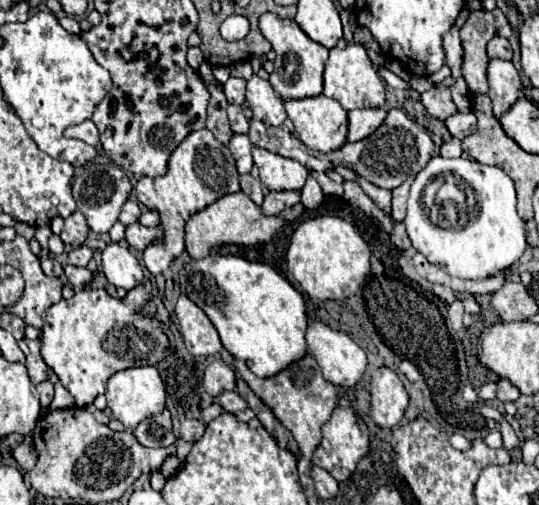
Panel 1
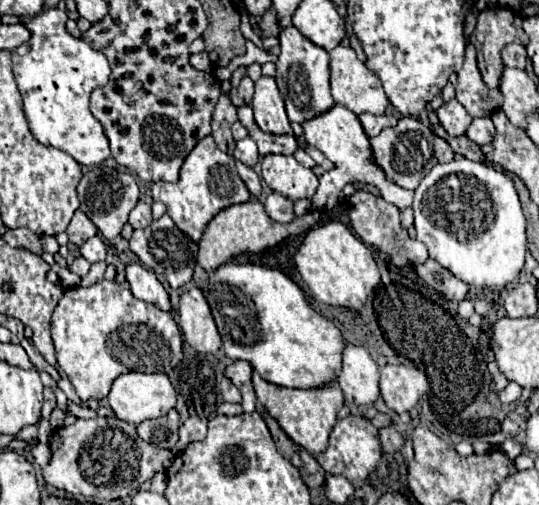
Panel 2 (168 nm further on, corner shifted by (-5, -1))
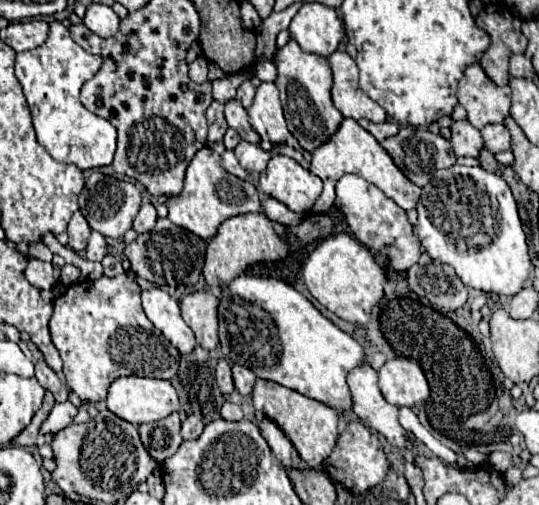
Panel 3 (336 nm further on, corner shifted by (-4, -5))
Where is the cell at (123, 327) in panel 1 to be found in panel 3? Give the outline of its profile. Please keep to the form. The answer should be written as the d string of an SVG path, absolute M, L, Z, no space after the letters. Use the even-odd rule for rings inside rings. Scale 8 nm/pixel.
M119 274L115 278L101 276L99 280L83 280L79 284L71 284L59 298L53 300L53 316L49 320L49 330L51 340L63 360L63 374L67 378L67 386L83 402L105 400L109 384L119 376L135 374L171 380L179 370L179 350L149 322L141 306L141 288L125 274Z

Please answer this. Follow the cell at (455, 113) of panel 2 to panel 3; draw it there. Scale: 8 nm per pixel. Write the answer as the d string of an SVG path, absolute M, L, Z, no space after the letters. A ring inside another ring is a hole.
M461 120L461 122L455 122L451 126L451 146L455 150L455 156L461 158L461 156L471 156L471 158L477 158L481 148L483 148L483 136L477 128L473 128L467 120Z

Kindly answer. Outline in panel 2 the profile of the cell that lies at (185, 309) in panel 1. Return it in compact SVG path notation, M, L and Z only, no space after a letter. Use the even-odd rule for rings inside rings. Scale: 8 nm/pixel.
M192 288L180 296L178 326L186 342L202 354L216 354L222 348L218 328L200 288Z

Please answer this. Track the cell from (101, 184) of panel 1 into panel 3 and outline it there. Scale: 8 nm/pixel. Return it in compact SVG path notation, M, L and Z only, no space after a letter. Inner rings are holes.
M99 170L89 172L89 176L85 180L85 188L79 194L79 208L85 216L85 220L89 222L89 226L109 238L121 238L133 226L139 206L141 206L141 192L137 190L135 184L117 180L113 176L105 176Z

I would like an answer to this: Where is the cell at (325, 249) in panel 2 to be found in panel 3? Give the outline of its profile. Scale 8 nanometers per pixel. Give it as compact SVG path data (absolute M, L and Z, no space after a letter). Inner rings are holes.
M349 234L327 236L307 258L303 266L303 282L311 296L341 320L351 324L367 324L373 308L383 298L385 272L377 266L371 252Z

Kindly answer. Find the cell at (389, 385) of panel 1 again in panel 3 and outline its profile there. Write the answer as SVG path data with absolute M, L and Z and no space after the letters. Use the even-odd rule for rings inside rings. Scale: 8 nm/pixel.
M407 358L387 360L379 370L379 388L389 404L415 406L429 398L429 384L421 366Z

